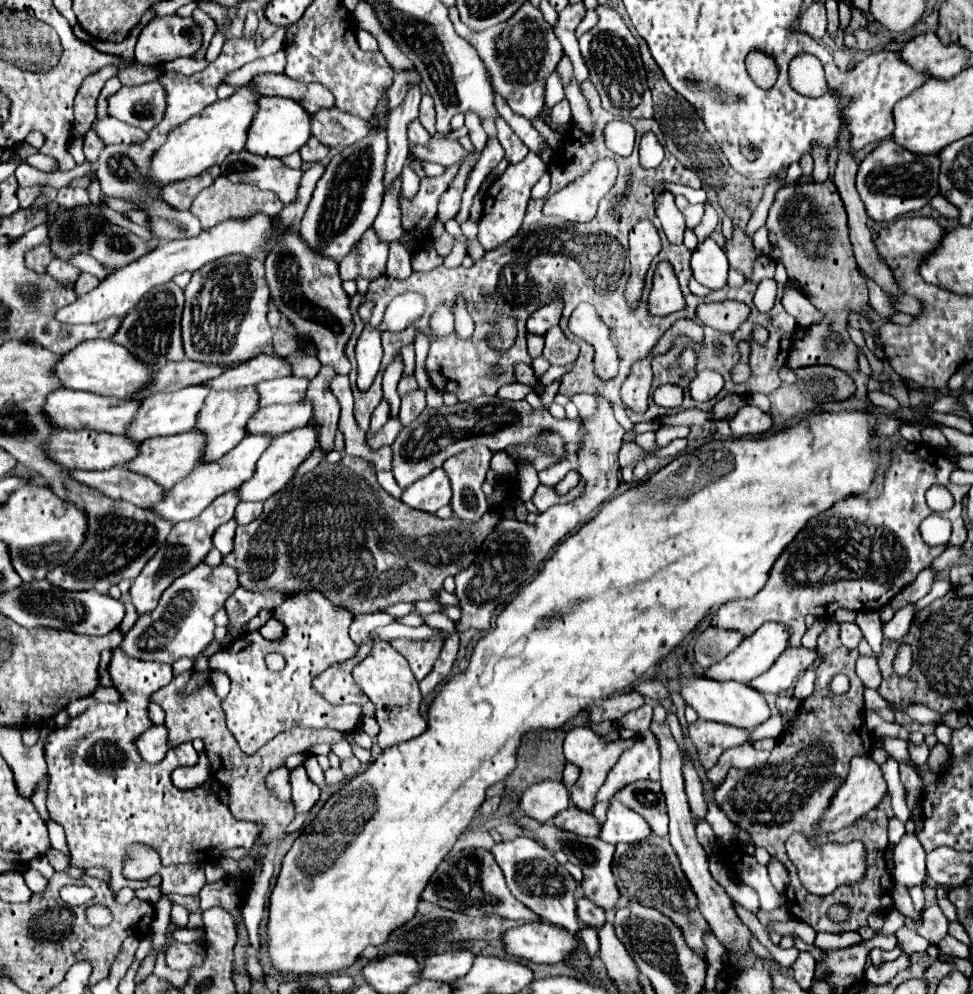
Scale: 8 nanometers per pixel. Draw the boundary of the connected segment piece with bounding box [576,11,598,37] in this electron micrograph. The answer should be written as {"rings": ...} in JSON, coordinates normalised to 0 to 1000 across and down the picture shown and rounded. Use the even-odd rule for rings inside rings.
{"rings":[[[602,11],[602,15],[600,15],[600,19],[598,19],[598,23],[594,25],[594,29],[592,29],[592,35],[596,37],[598,33],[602,33],[606,31],[610,25],[613,25],[613,21],[615,21],[615,17],[613,17],[613,13],[610,11]]]}

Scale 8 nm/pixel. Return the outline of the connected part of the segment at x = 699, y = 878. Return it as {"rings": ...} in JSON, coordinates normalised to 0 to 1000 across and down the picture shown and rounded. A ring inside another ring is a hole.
{"rings":[[[670,727],[668,733],[674,737],[676,747],[678,747],[678,760],[680,760],[680,770],[678,770],[678,790],[680,790],[680,798],[684,802],[684,812],[687,812],[687,822],[689,822],[689,838],[687,838],[687,846],[691,850],[691,854],[695,856],[701,876],[707,882],[707,888],[711,892],[711,896],[715,898],[717,904],[717,914],[721,919],[721,923],[728,927],[732,939],[738,943],[738,947],[744,951],[746,959],[754,959],[761,965],[767,963],[767,959],[771,957],[771,945],[773,939],[769,937],[769,933],[763,929],[763,925],[756,921],[754,912],[752,912],[752,904],[746,900],[746,896],[732,884],[730,876],[728,876],[728,862],[726,856],[721,854],[721,850],[715,846],[715,836],[713,836],[713,824],[707,812],[707,804],[703,798],[703,784],[701,784],[701,756],[697,754],[697,749],[693,747],[687,729],[674,729]]]}

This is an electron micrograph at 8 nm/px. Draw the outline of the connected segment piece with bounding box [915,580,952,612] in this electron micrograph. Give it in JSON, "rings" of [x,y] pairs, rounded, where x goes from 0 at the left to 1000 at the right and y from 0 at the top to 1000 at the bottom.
{"rings":[[[972,584],[961,585],[957,591],[956,596],[948,603],[941,606],[940,609],[942,616],[953,611],[954,608],[956,608],[960,604],[971,600],[974,597],[974,595],[976,595],[976,593],[978,593],[978,590],[974,585]]]}

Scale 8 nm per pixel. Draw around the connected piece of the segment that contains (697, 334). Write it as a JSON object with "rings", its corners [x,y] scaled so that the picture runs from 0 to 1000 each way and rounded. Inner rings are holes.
{"rings":[[[697,321],[682,337],[680,341],[672,347],[672,353],[670,355],[684,355],[687,353],[687,347],[697,339],[697,337],[703,337],[707,339],[711,345],[719,345],[724,341],[721,337],[721,329],[715,325],[715,323],[709,323],[709,321]]]}

